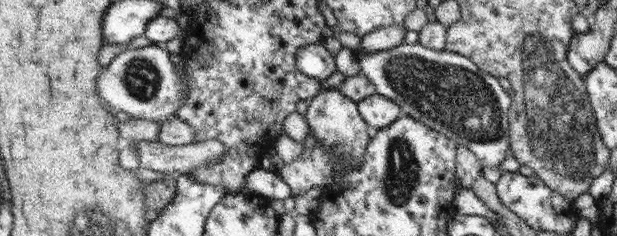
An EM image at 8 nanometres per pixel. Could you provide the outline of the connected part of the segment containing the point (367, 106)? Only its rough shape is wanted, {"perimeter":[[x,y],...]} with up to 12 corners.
{"perimeter":[[377,92],[359,101],[367,124],[388,127],[403,115],[398,103]]}

